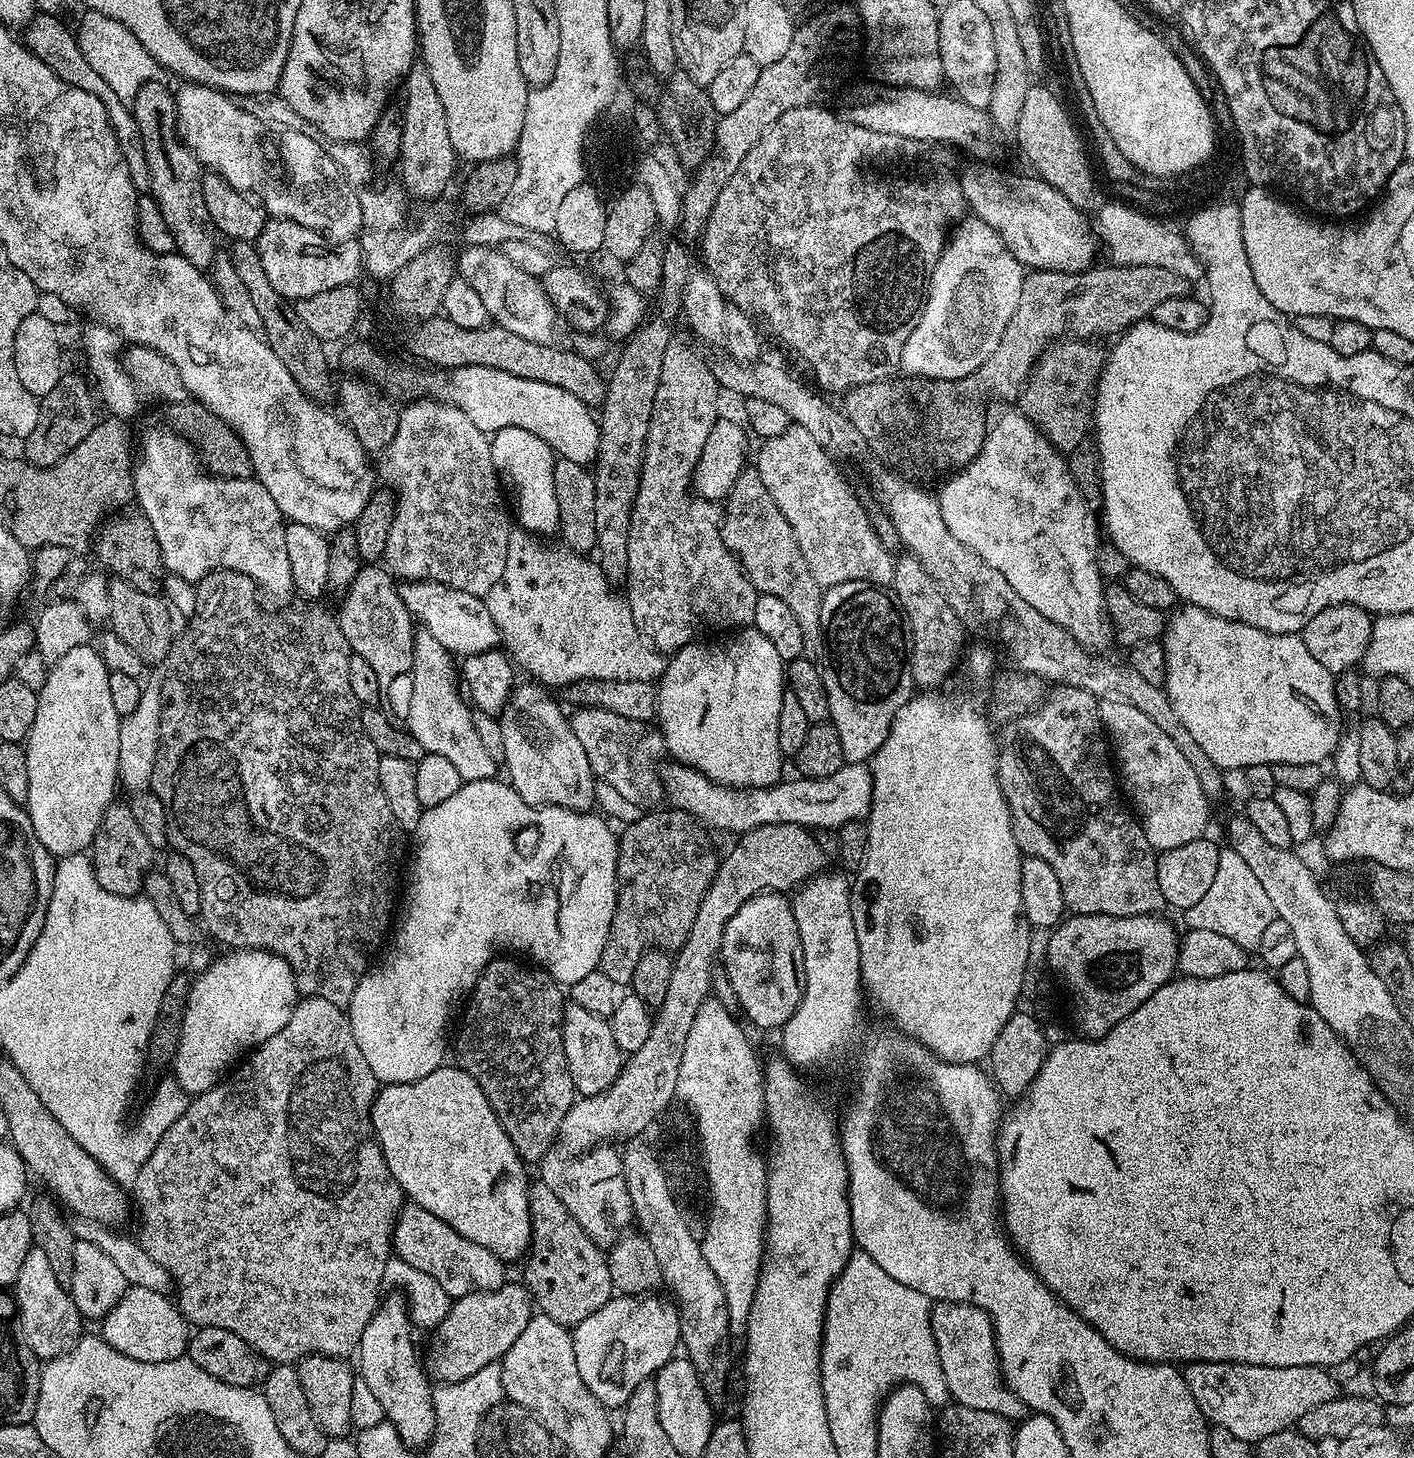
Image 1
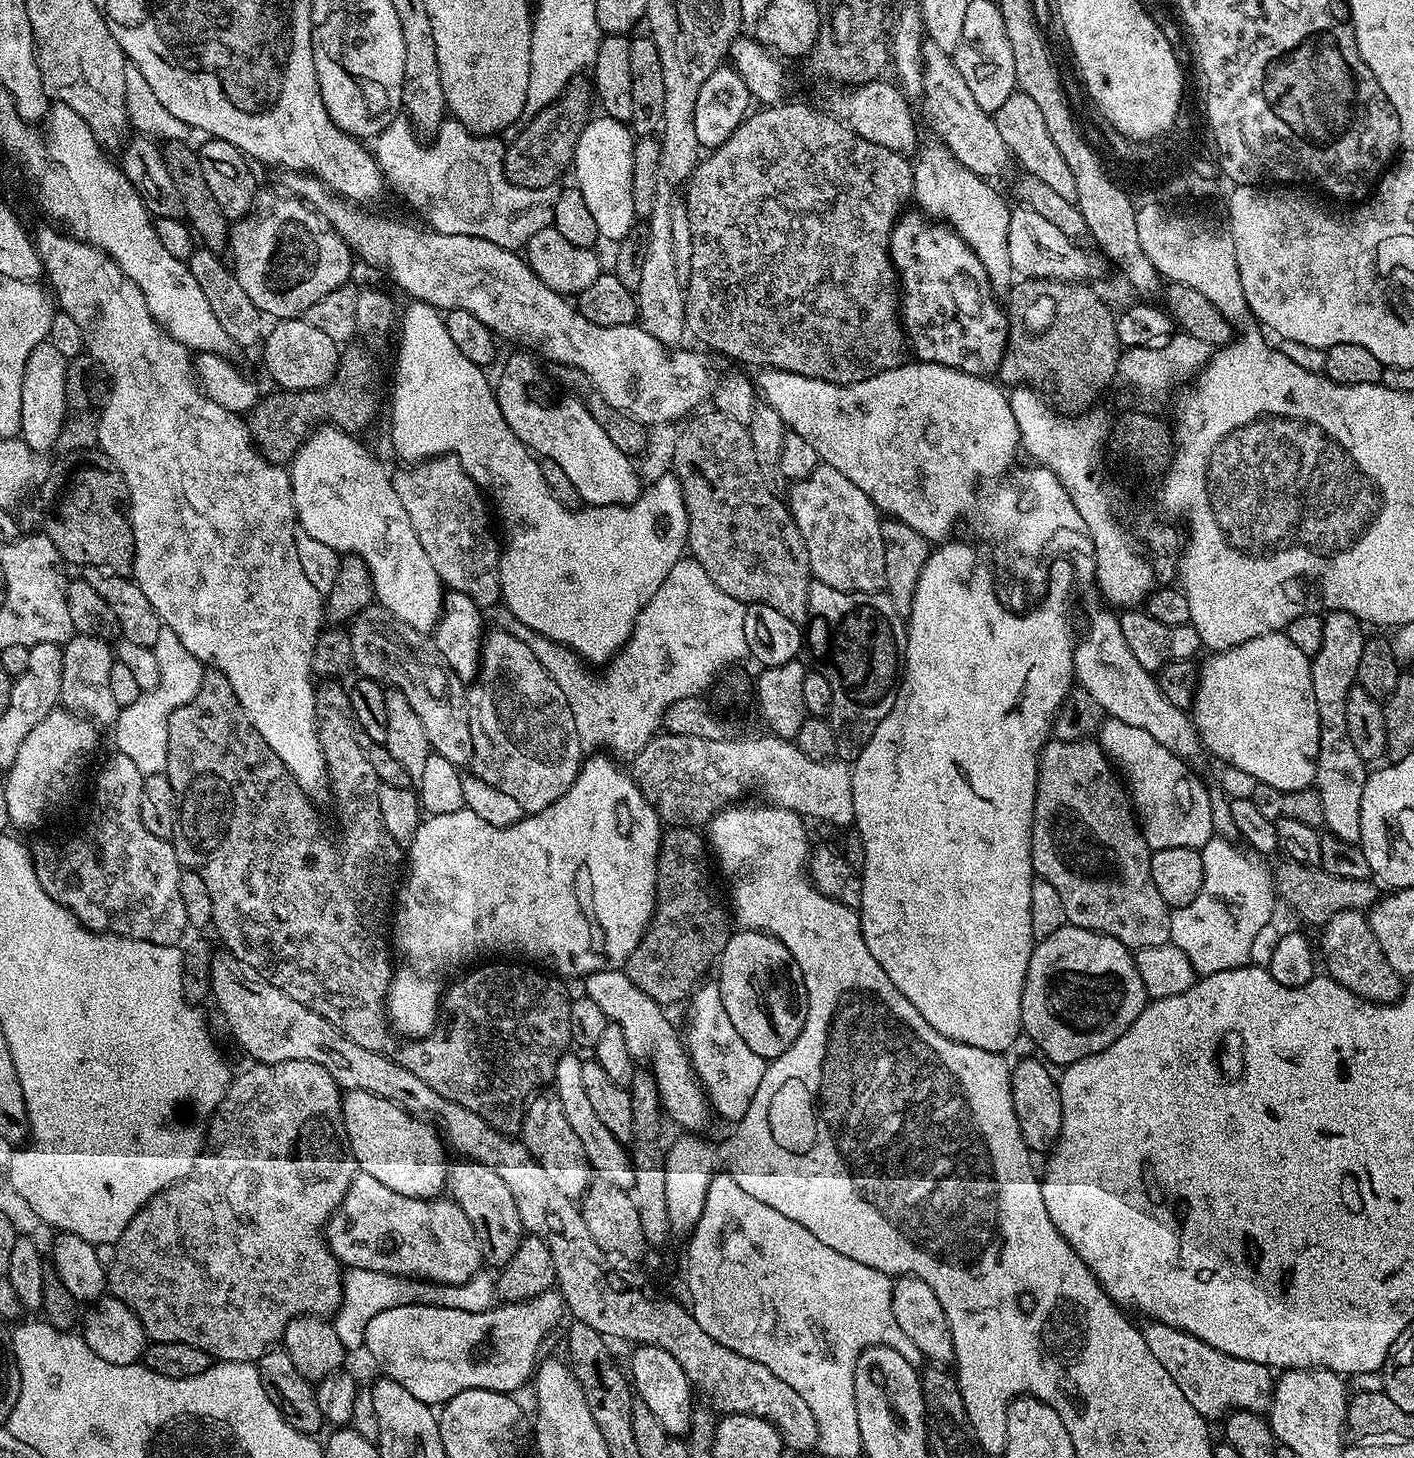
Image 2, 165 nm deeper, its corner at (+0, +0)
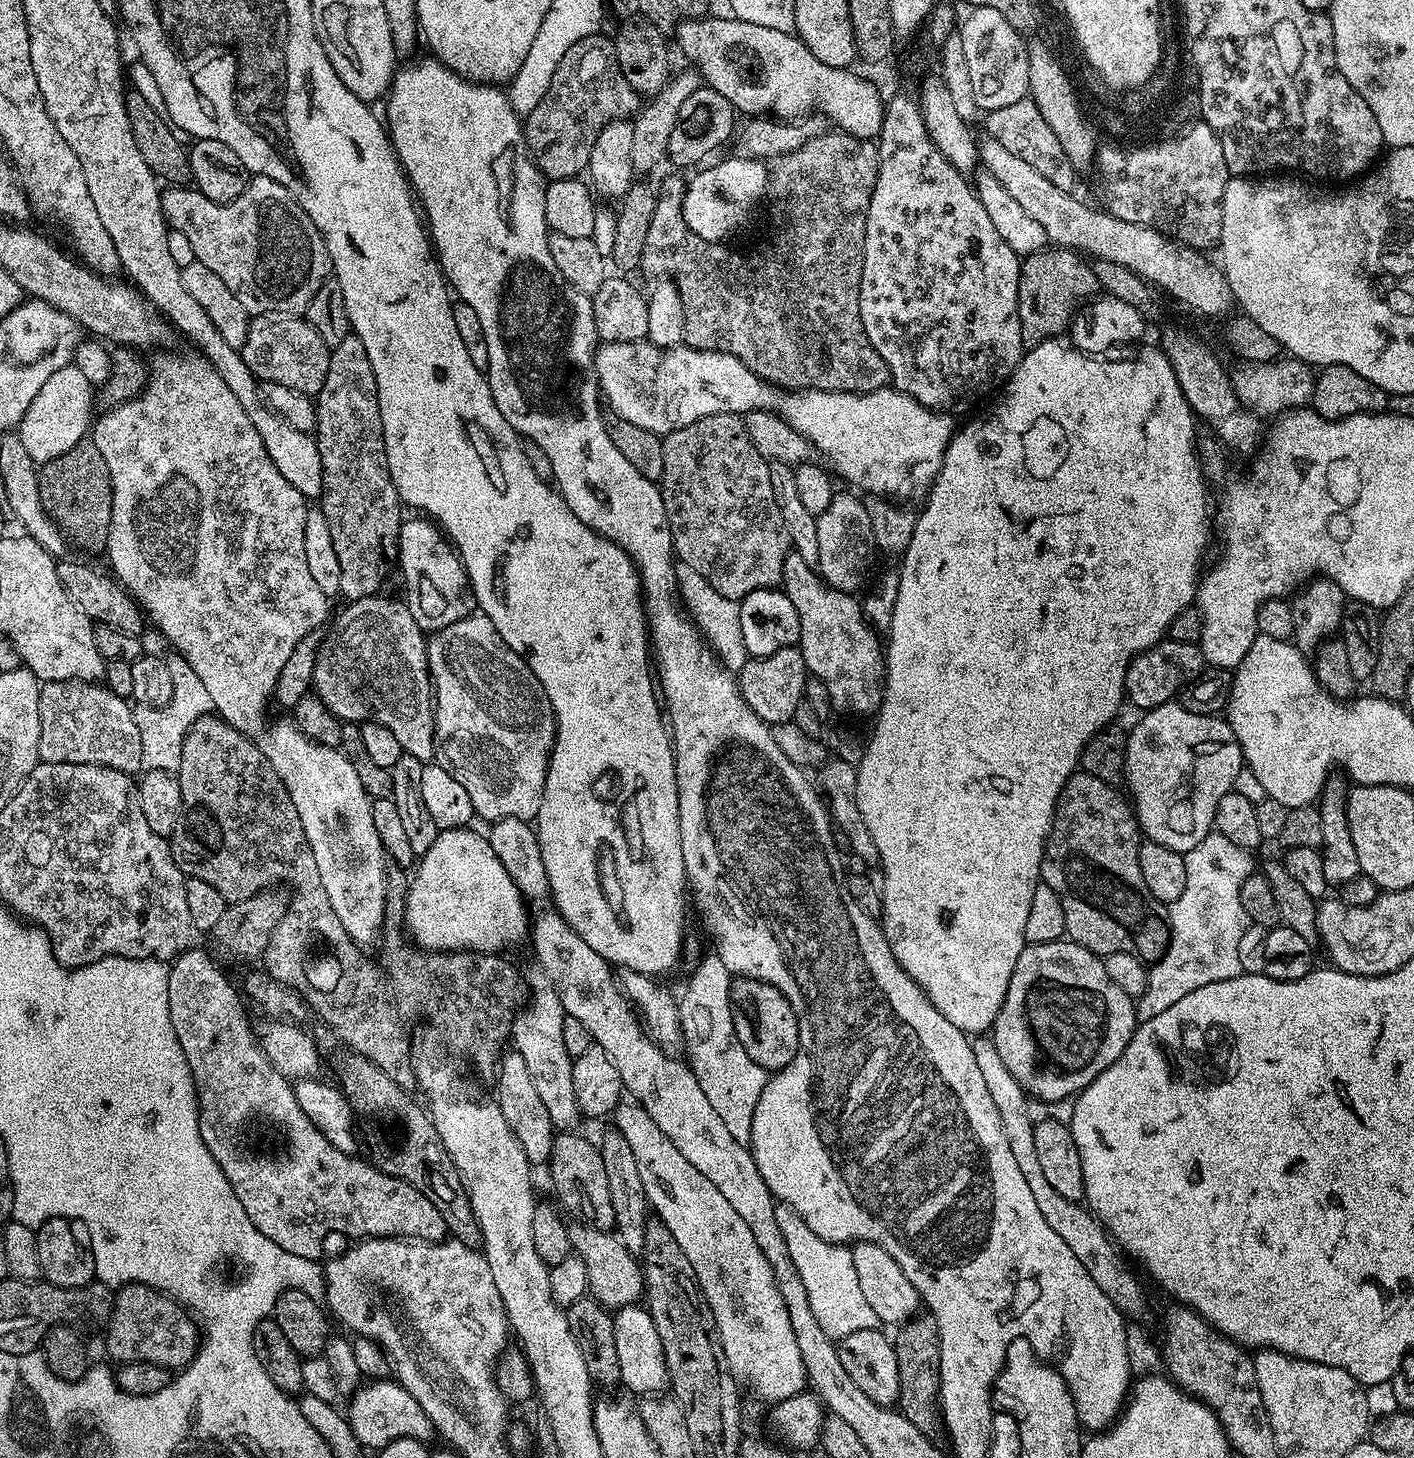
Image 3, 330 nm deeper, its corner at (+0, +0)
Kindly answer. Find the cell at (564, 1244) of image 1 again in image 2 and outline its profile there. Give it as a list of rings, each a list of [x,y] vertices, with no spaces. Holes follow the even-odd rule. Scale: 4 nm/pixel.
[[[467,1158],[461,1164],[449,1163],[446,1168],[446,1192],[457,1206],[470,1218],[470,1226],[474,1226],[476,1241],[480,1243],[480,1253],[484,1264],[489,1269],[499,1270],[507,1264],[518,1250],[522,1239],[522,1229],[518,1216],[518,1206],[514,1204],[514,1194],[510,1194],[510,1186],[502,1182],[499,1174],[494,1174],[490,1166],[477,1164]]]

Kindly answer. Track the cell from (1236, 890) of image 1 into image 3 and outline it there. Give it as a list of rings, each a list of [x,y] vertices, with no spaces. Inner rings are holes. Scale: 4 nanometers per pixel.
[[[1209,834],[1202,838],[1202,842],[1198,842],[1198,846],[1194,846],[1190,854],[1190,870],[1186,874],[1186,890],[1182,890],[1182,898],[1178,898],[1178,902],[1168,908],[1172,937],[1164,957],[1148,968],[1148,987],[1136,1004],[1137,1021],[1149,1020],[1154,1018],[1154,1014],[1162,1014],[1166,1006],[1174,1006],[1178,998],[1186,998],[1186,994],[1198,990],[1198,986],[1210,986],[1210,982],[1222,982],[1243,973],[1238,950],[1242,934],[1246,933],[1250,921],[1243,908],[1242,886],[1248,876],[1253,875],[1252,856],[1249,849],[1234,846],[1230,838],[1219,834]]]

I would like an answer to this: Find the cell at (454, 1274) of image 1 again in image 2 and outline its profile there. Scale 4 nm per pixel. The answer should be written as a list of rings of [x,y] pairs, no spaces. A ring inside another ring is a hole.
[[[357,1171],[354,1182],[350,1182],[350,1190],[346,1190],[346,1198],[328,1219],[326,1229],[328,1249],[336,1255],[341,1265],[348,1268],[361,1268],[386,1272],[390,1276],[411,1278],[421,1276],[435,1284],[464,1284],[470,1277],[481,1271],[484,1259],[480,1253],[480,1243],[476,1241],[474,1226],[470,1226],[470,1218],[462,1214],[462,1210],[450,1198],[410,1198],[406,1194],[397,1194],[390,1186],[382,1186],[378,1178],[370,1178],[370,1174]]]

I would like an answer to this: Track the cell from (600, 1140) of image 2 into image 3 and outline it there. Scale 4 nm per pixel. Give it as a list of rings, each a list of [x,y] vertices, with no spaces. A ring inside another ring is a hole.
[[[551,986],[543,987],[533,994],[525,1012],[517,1011],[511,1017],[510,1040],[511,1043],[516,1043],[513,1044],[515,1051],[522,1054],[522,1062],[526,1062],[530,1078],[534,1078],[534,1090],[538,1090],[538,1098],[542,1098],[546,1114],[550,1114],[553,1129],[572,1130],[575,1129],[575,1124],[582,1120],[582,1113],[574,1092],[572,1077],[574,1057],[569,1054],[562,1042],[564,1007]]]

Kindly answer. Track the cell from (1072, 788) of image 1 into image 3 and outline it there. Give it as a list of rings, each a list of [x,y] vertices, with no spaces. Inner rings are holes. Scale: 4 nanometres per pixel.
[[[1077,770],[1066,782],[1056,799],[1056,813],[1052,829],[1044,843],[1044,861],[1040,863],[1040,878],[1062,902],[1062,914],[1066,914],[1067,939],[1081,944],[1098,957],[1110,954],[1134,954],[1142,962],[1159,962],[1166,954],[1172,937],[1168,924],[1168,908],[1146,886],[1142,878],[1142,866],[1138,866],[1138,850],[1142,833],[1136,823],[1133,805],[1120,797],[1120,788],[1108,784],[1102,778],[1083,770]]]

